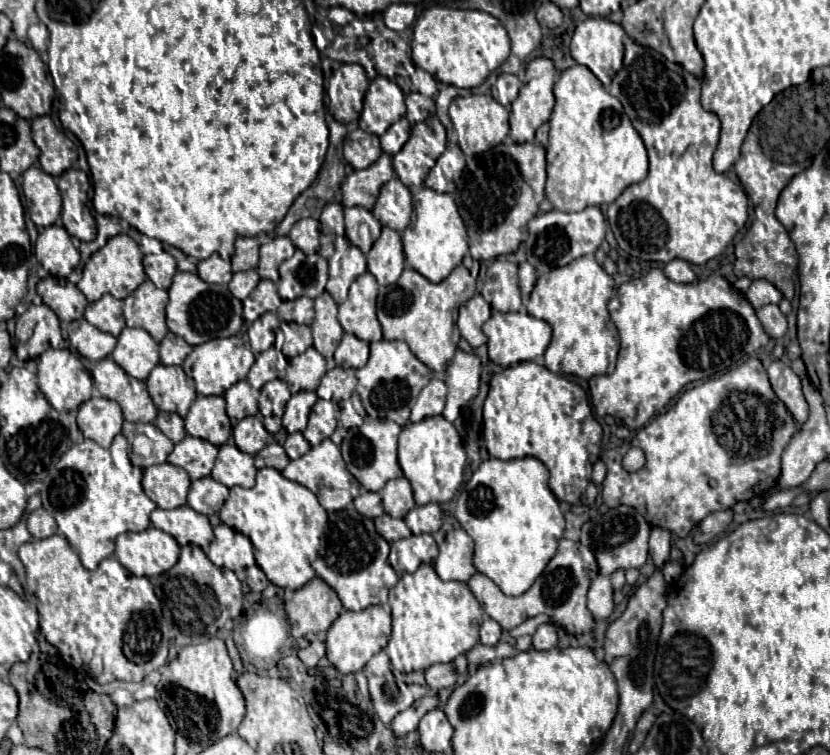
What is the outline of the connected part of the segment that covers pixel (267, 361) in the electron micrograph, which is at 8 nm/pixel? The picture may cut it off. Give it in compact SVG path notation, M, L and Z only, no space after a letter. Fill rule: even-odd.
M274 346L258 354L254 366L248 372L248 382L254 388L262 388L266 382L277 378L283 378L288 366L288 359Z

